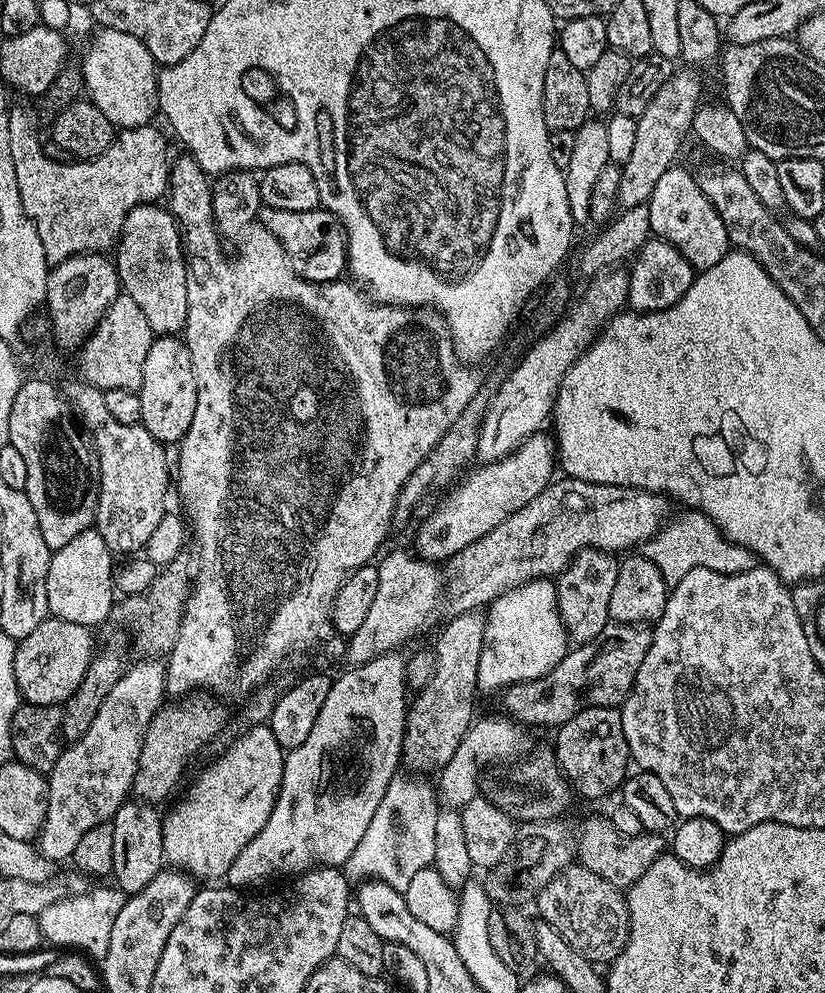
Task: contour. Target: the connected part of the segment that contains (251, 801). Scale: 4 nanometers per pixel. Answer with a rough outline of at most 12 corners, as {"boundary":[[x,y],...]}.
{"boundary":[[247,731],[162,816],[165,861],[227,877],[266,826],[285,749]]}

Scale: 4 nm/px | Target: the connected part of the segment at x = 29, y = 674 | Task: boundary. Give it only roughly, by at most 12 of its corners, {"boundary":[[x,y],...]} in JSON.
{"boundary":[[49,618],[17,643],[14,678],[67,704],[92,661],[87,624]]}

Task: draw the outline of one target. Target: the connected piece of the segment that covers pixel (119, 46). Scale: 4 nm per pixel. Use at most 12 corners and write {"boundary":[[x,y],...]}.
{"boundary":[[100,28],[82,88],[120,130],[152,124],[156,59]]}

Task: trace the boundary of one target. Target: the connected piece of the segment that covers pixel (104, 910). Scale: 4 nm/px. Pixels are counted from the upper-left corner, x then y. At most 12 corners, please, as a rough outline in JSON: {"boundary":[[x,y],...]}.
{"boundary":[[72,894],[39,914],[60,950],[103,958],[126,896]]}

